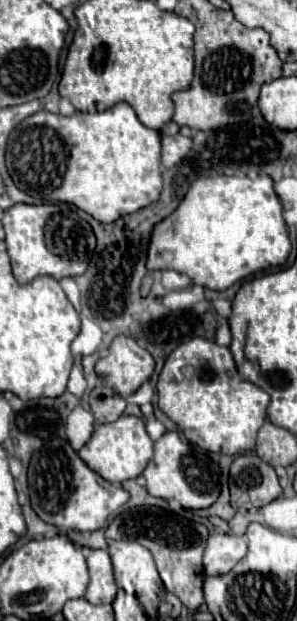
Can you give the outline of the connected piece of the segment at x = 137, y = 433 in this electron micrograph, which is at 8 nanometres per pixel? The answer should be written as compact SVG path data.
M121 416L117 422L97 426L91 440L79 450L79 456L107 482L125 482L129 478L137 478L145 470L153 458L153 440L149 438L141 418Z

